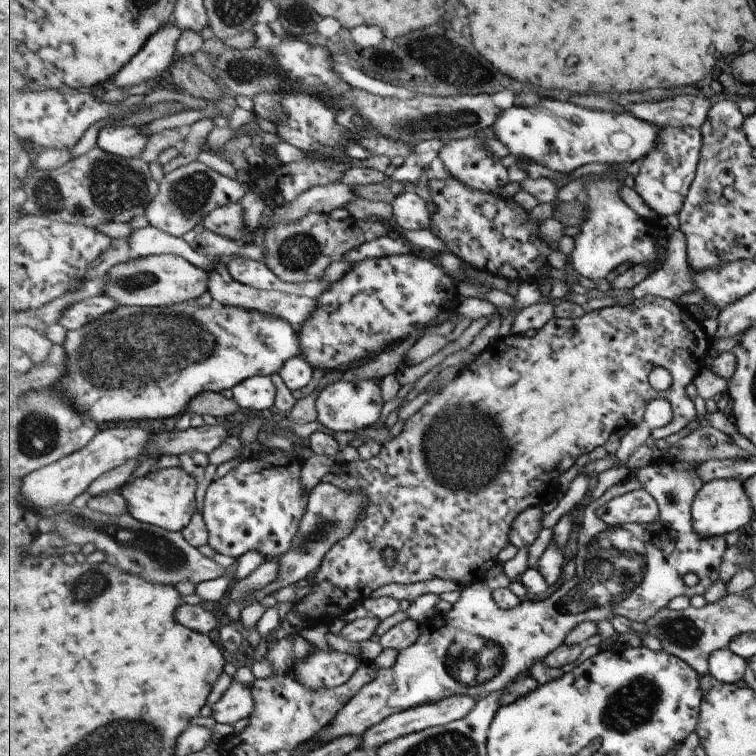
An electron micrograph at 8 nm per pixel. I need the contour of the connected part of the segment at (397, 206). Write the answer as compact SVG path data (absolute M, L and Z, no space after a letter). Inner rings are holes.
M403 193L392 203L396 227L402 230L429 230L433 215L427 208L427 199L413 193Z

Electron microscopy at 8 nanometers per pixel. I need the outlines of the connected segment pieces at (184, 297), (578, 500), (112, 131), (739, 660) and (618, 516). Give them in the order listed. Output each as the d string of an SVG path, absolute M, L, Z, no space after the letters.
M158 254L134 257L113 267L107 275L105 294L120 305L133 307L169 307L187 303L209 291L209 274L205 269L191 264L190 260L174 254Z
M579 472L570 482L568 490L564 493L563 497L556 500L554 508L543 515L541 519L542 527L553 528L565 513L581 505L589 492L588 483L587 476L583 476Z
M115 125L106 126L98 133L97 146L111 154L123 158L141 156L151 135L142 131L143 126Z
M725 648L711 653L709 666L711 677L714 677L717 682L735 684L745 678L749 664L748 659Z
M630 490L603 504L597 510L597 516L609 527L624 527L626 524L655 524L659 522L660 508L655 497L645 490Z

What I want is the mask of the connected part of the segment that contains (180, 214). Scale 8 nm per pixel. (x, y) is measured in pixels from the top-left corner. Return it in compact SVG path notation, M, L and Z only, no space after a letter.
M195 160L164 175L159 182L159 194L147 208L144 220L175 238L181 238L195 226L203 225L205 218L217 208L241 202L249 191L247 182L242 183L235 178L219 174L207 164Z

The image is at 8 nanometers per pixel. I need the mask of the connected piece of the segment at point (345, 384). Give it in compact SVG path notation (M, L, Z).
M337 377L334 384L320 390L317 399L318 422L334 432L355 432L377 425L385 403L382 394L382 379L341 380Z

